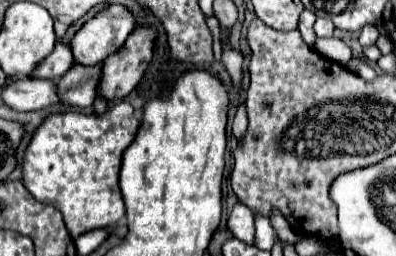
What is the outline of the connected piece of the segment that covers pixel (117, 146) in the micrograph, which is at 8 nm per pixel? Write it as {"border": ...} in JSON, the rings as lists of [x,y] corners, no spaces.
{"border":[[[125,101],[113,105],[105,115],[83,115],[63,111],[49,115],[35,131],[25,151],[23,183],[35,199],[49,203],[63,213],[73,239],[99,229],[115,227],[125,217],[125,203],[119,189],[123,151],[133,143],[141,121]]]}

